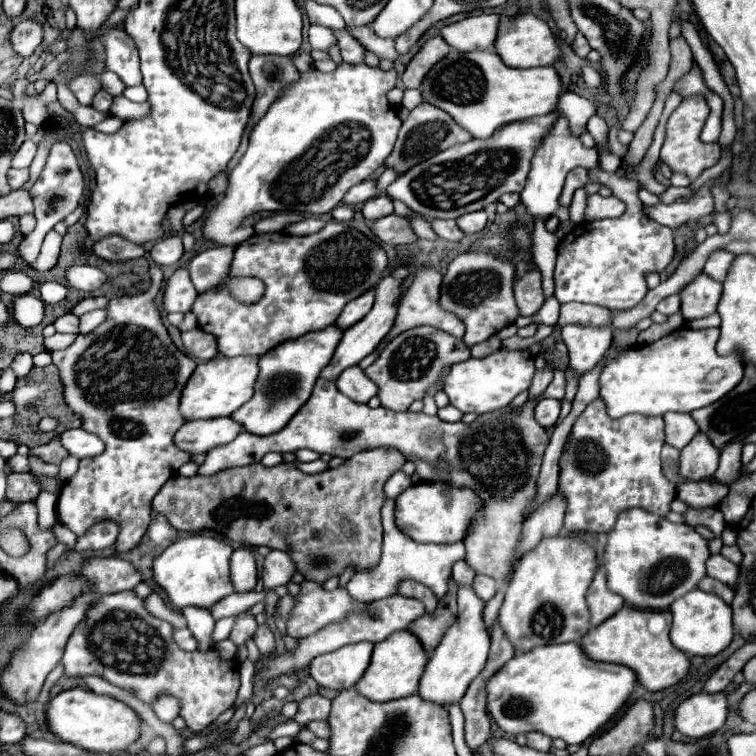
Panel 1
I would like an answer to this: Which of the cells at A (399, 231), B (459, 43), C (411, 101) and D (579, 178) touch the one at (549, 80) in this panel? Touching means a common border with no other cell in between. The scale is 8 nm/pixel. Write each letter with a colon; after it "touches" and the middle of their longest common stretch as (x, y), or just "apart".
A: apart
B: touches (472, 50)
C: touches (421, 94)
D: apart

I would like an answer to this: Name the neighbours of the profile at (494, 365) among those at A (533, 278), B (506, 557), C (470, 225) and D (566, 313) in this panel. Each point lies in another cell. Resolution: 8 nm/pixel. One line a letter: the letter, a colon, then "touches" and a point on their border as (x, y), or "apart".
A: apart
B: touches (493, 410)
C: apart
D: apart

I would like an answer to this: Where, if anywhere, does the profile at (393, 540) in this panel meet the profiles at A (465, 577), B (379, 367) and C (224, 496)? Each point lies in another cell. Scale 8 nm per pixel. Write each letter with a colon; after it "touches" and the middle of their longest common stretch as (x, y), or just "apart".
A: touches (454, 563)
B: apart
C: touches (381, 539)

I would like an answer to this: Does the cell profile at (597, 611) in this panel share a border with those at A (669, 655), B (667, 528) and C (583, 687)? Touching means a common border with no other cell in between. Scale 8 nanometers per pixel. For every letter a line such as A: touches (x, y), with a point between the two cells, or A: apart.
A: touches (608, 618)
B: touches (607, 586)
C: apart

